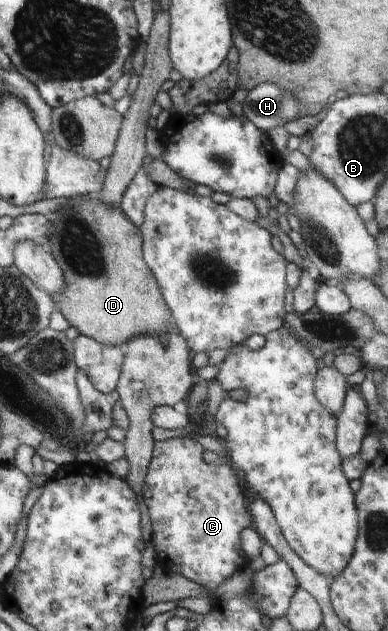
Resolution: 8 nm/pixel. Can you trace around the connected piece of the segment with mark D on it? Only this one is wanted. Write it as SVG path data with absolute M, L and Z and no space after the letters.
M97 195L61 197L60 206L48 216L48 219L51 226L48 247L65 278L63 290L51 294L51 298L55 309L63 314L70 326L105 346L124 347L133 336L141 334L161 336L163 332L167 332L173 325L172 316L165 299L161 296L157 279L143 260L144 243L140 228L121 212L120 207L103 204Z

